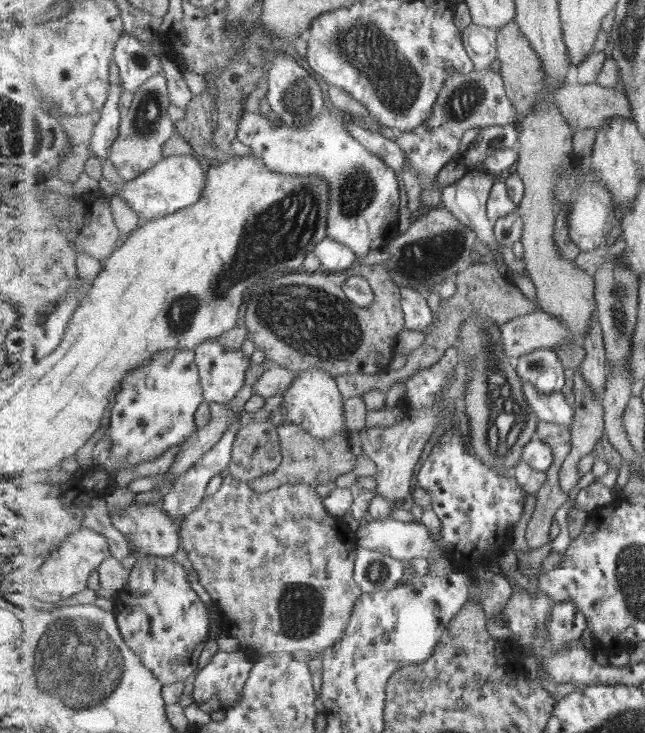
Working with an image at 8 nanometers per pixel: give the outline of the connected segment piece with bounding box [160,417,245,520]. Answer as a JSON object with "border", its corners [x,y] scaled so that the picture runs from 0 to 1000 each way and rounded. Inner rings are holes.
{"border":[[[371,569],[369,574],[363,576],[358,584],[350,587],[346,598],[324,617],[319,617],[305,633],[299,634],[287,647],[282,647],[270,658],[267,667],[253,677],[253,682],[248,686],[253,688],[254,694],[270,708],[285,709],[291,701],[302,698],[302,694],[316,683],[321,675],[322,660],[357,636],[364,599],[378,580],[374,569]]]}

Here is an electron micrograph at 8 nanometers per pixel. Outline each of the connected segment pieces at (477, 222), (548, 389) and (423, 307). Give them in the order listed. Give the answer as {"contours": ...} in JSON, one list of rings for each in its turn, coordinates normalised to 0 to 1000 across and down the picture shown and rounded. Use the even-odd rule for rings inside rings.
{"contours":[[[[747,233],[722,235],[698,252],[681,255],[673,246],[667,256],[684,258],[685,277],[718,306],[736,312],[741,327],[757,338],[778,337],[766,318],[766,304],[757,296],[757,267],[771,248],[771,241]]],[[[833,476],[805,488],[802,506],[811,521],[845,536],[867,535],[873,527],[879,527],[879,505],[873,502],[873,490],[864,488],[856,476]]],[[[625,392],[620,394],[623,401],[623,419],[629,437],[628,447],[634,450],[659,450],[670,442],[668,420],[662,405],[645,393]]]]}

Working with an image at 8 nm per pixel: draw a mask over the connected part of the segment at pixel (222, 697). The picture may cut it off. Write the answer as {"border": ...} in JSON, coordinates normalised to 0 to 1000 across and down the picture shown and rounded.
{"border":[[[374,885],[363,889],[338,888],[302,922],[301,958],[322,975],[349,970],[353,963],[367,962],[377,954],[377,941],[392,911],[394,906],[383,900]]]}

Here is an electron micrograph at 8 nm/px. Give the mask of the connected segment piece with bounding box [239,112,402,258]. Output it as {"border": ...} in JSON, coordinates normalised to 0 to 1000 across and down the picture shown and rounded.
{"border":[[[380,153],[371,165],[371,191],[392,202],[392,210],[420,216],[414,229],[454,240],[496,240],[513,254],[513,289],[509,322],[538,334],[557,352],[603,334],[619,317],[622,254],[612,231],[588,211],[569,205],[547,183],[541,183],[527,160],[495,156],[485,165],[462,175],[417,166],[405,156]]]}

